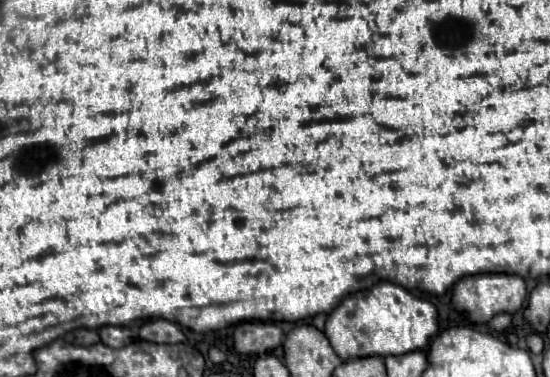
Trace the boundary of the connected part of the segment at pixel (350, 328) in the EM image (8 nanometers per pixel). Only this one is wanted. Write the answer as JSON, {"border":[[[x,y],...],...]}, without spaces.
{"border":[[[376,283],[372,291],[364,289],[348,295],[326,319],[324,335],[332,341],[332,349],[340,359],[370,357],[370,355],[402,355],[408,351],[424,349],[438,333],[436,307],[424,299],[414,297],[410,291],[396,283]]]}

